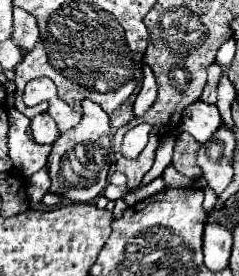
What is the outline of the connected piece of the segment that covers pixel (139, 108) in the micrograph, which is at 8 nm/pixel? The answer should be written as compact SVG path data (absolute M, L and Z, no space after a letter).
M144 66L144 82L142 82L142 88L132 104L132 114L134 116L142 116L156 100L156 92L158 92L158 86L156 86L156 78L152 74L152 70L148 66Z

